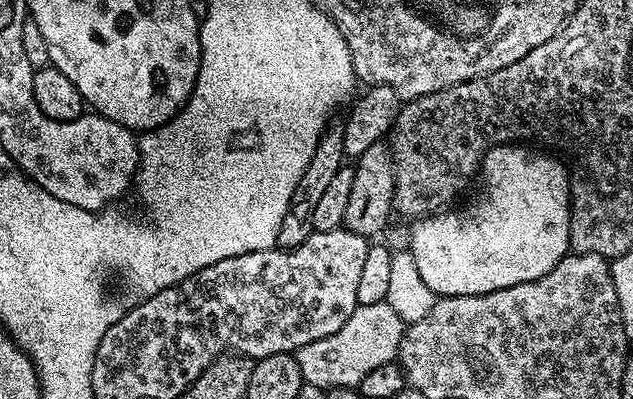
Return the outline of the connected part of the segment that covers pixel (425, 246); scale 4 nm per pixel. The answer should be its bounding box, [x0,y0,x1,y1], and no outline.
[408,143,571,297]

